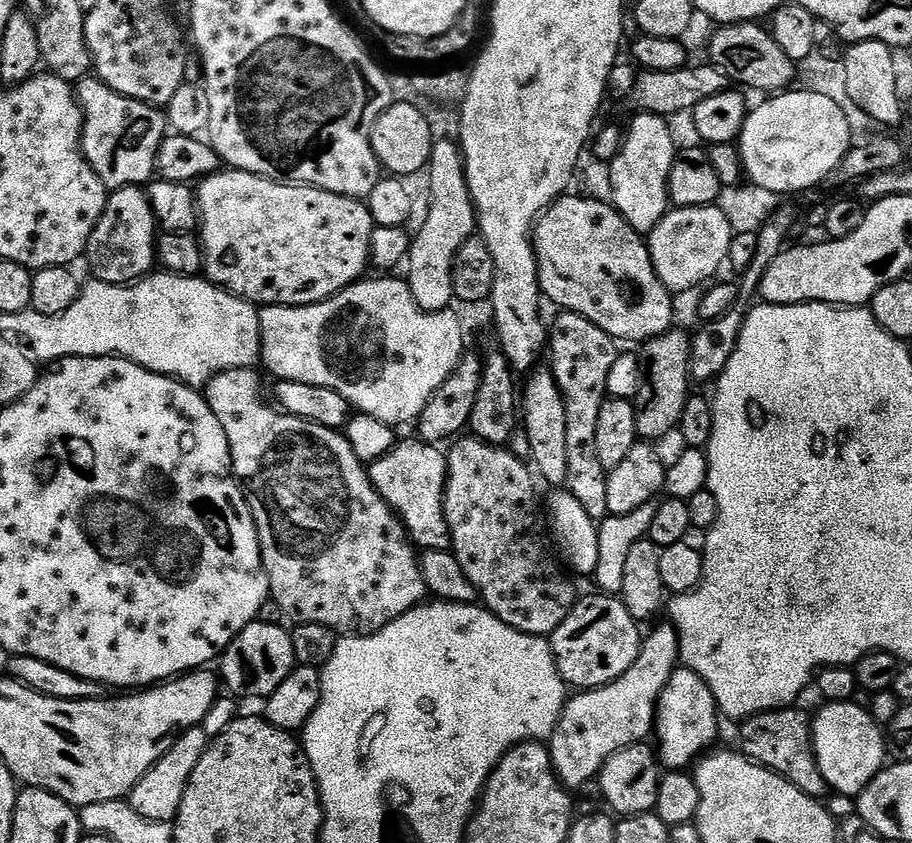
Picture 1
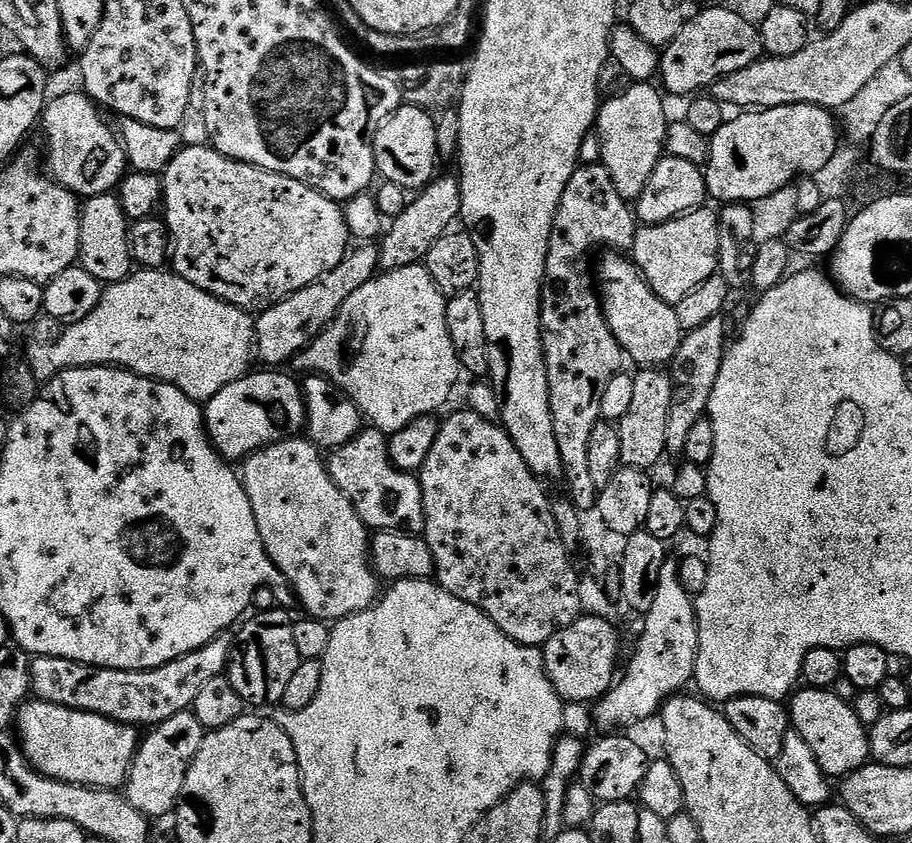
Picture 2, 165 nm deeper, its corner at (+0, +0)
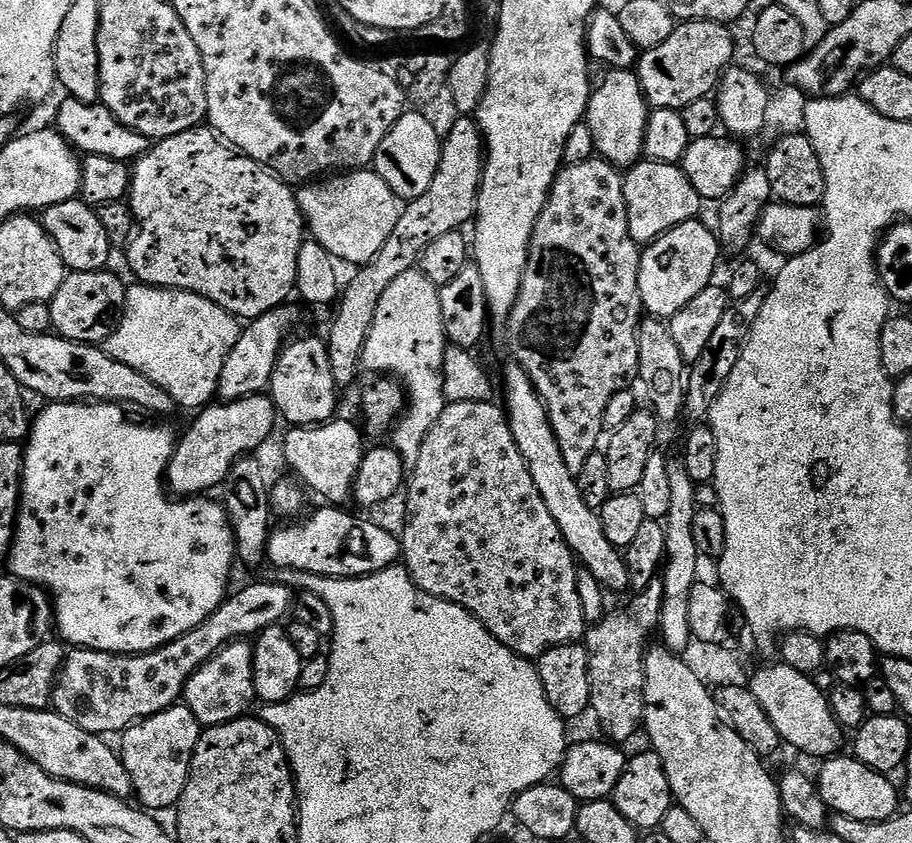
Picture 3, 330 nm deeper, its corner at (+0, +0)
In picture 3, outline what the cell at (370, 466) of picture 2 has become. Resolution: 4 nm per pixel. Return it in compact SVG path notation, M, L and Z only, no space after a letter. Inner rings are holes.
M333 418L326 424L292 426L286 436L286 462L291 475L296 475L293 477L309 493L317 492L324 499L321 501L332 506L344 506L348 499L353 499L356 475L366 451L366 443L360 437L361 425L340 419Z

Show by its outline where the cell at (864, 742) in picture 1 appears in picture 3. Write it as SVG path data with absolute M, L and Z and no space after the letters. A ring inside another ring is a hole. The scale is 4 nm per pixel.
M783 662L775 663L757 672L755 669L750 676L750 687L762 710L770 714L770 722L774 722L774 730L778 730L781 741L808 756L831 758L837 755L843 749L840 747L846 732L834 718L826 693L815 685L809 673L794 670Z

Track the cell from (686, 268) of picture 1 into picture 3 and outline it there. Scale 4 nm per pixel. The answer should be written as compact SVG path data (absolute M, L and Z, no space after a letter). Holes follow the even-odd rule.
M699 219L682 222L682 226L674 226L674 230L641 251L638 290L649 317L671 318L690 302L690 298L698 298L698 294L713 283L712 275L722 255L721 242L711 227L708 229L700 223Z

